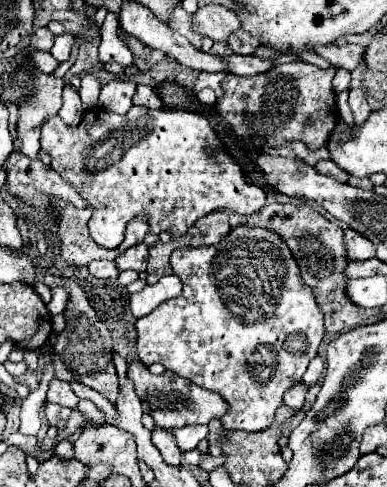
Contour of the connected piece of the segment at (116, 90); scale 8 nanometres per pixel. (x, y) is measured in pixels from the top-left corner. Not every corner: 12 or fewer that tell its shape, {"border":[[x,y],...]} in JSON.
{"border":[[108,81],[100,107],[126,115],[136,91],[134,81]]}

